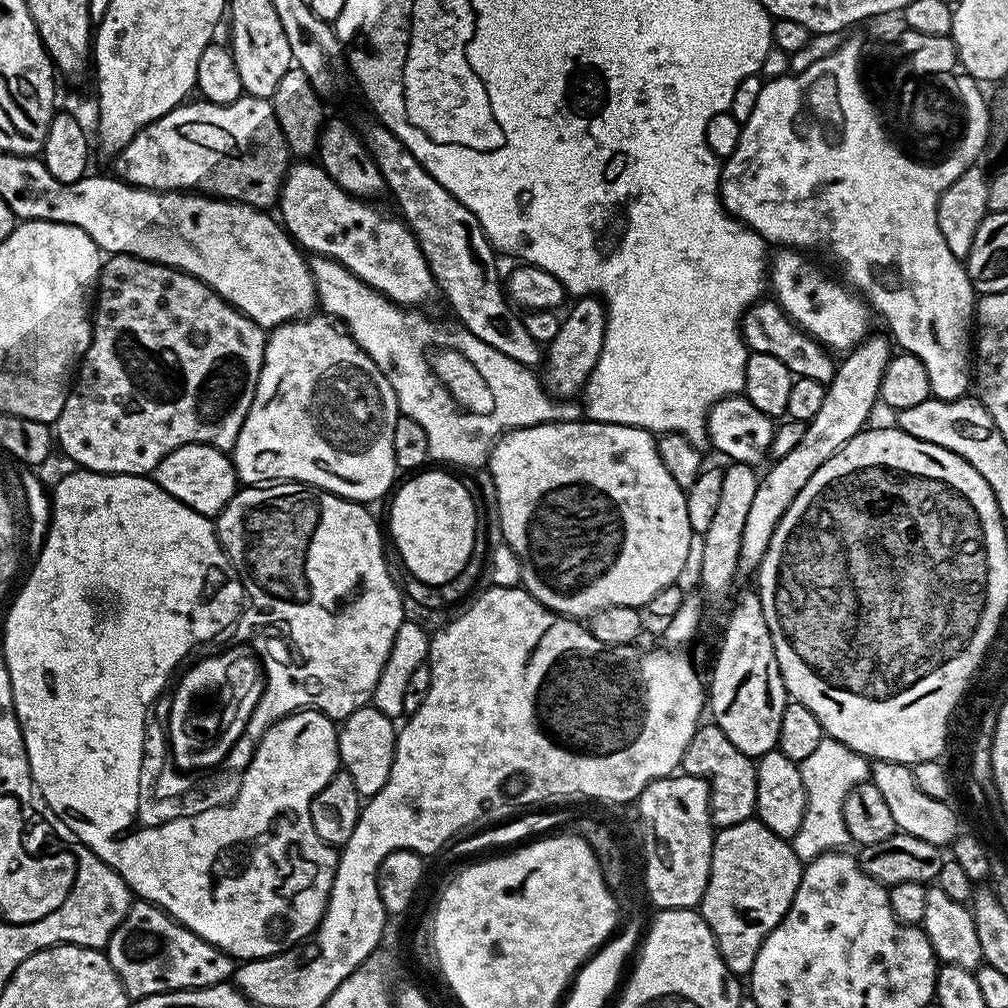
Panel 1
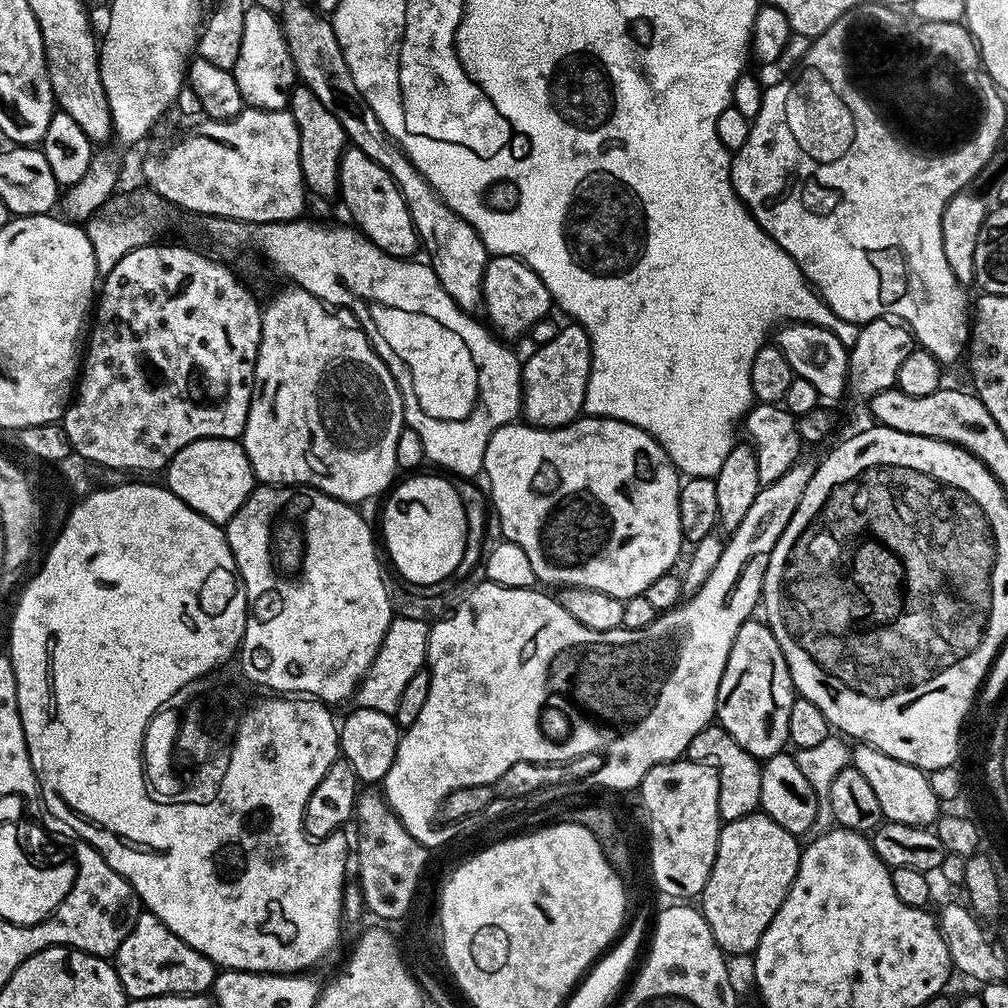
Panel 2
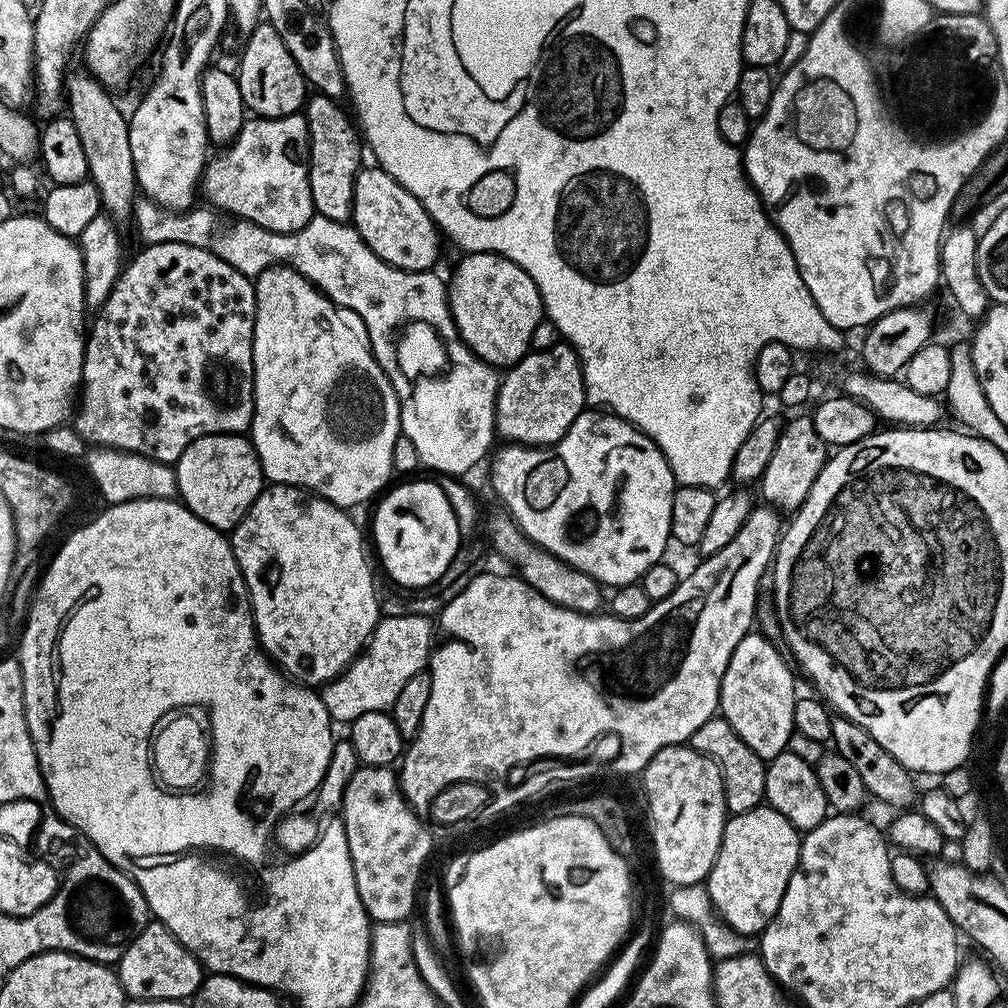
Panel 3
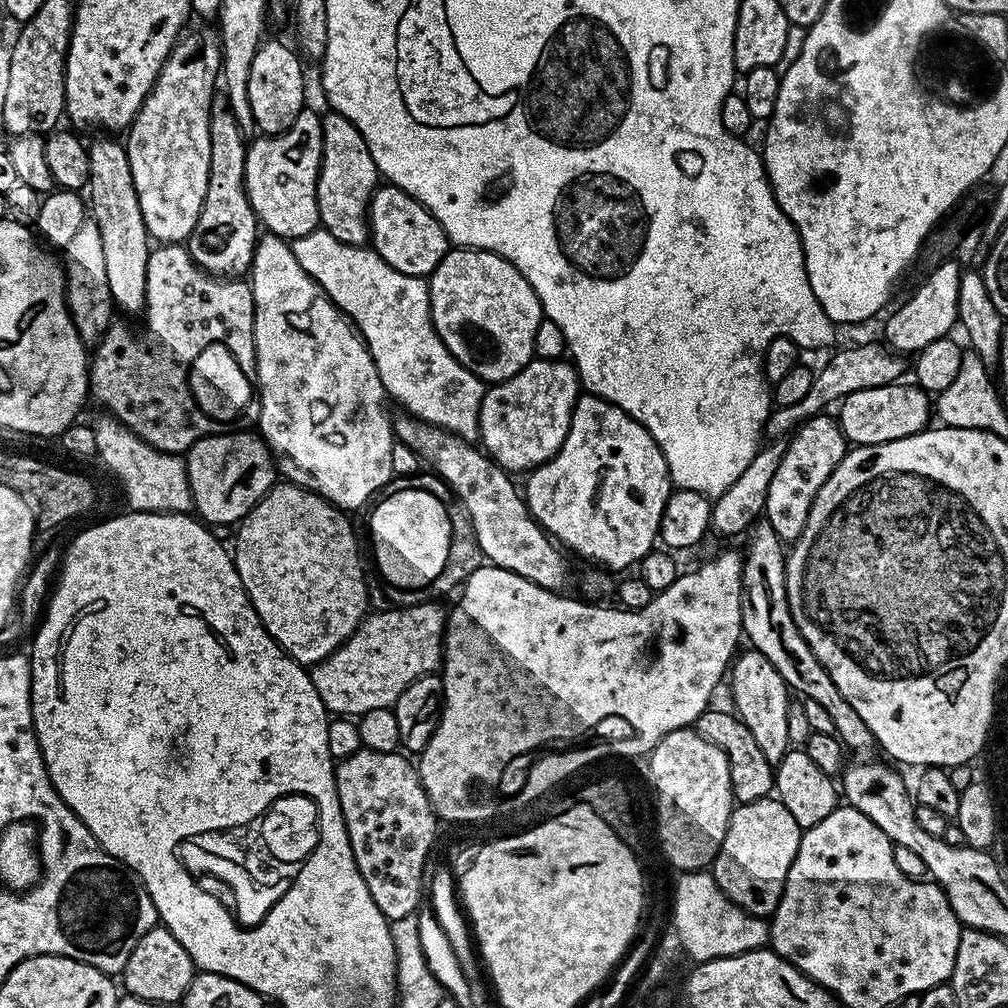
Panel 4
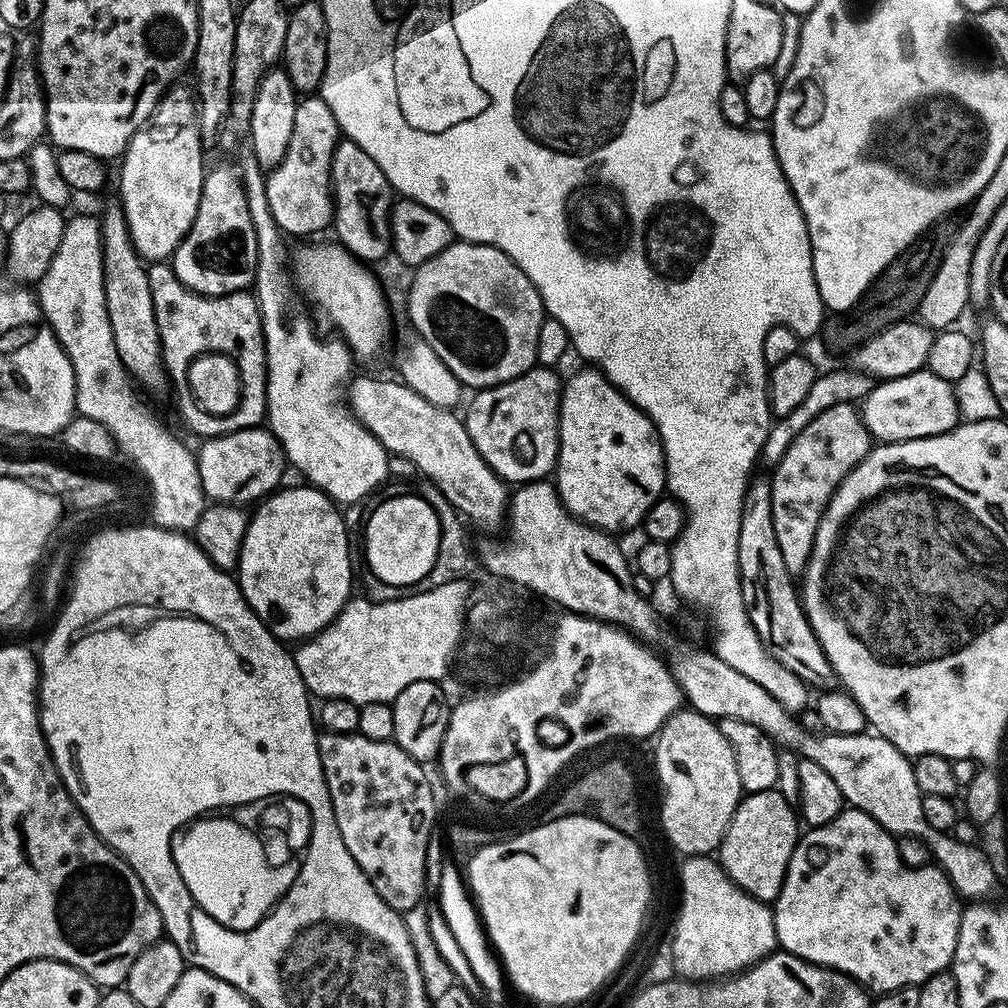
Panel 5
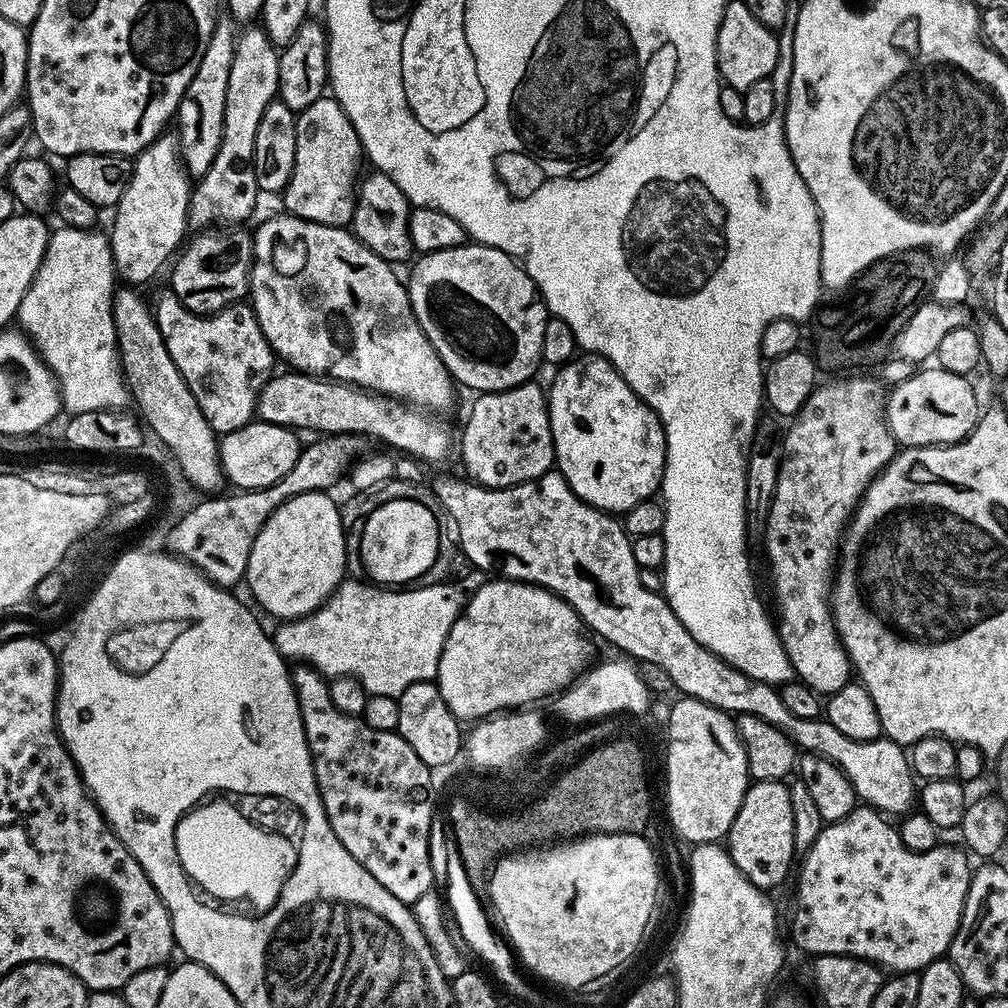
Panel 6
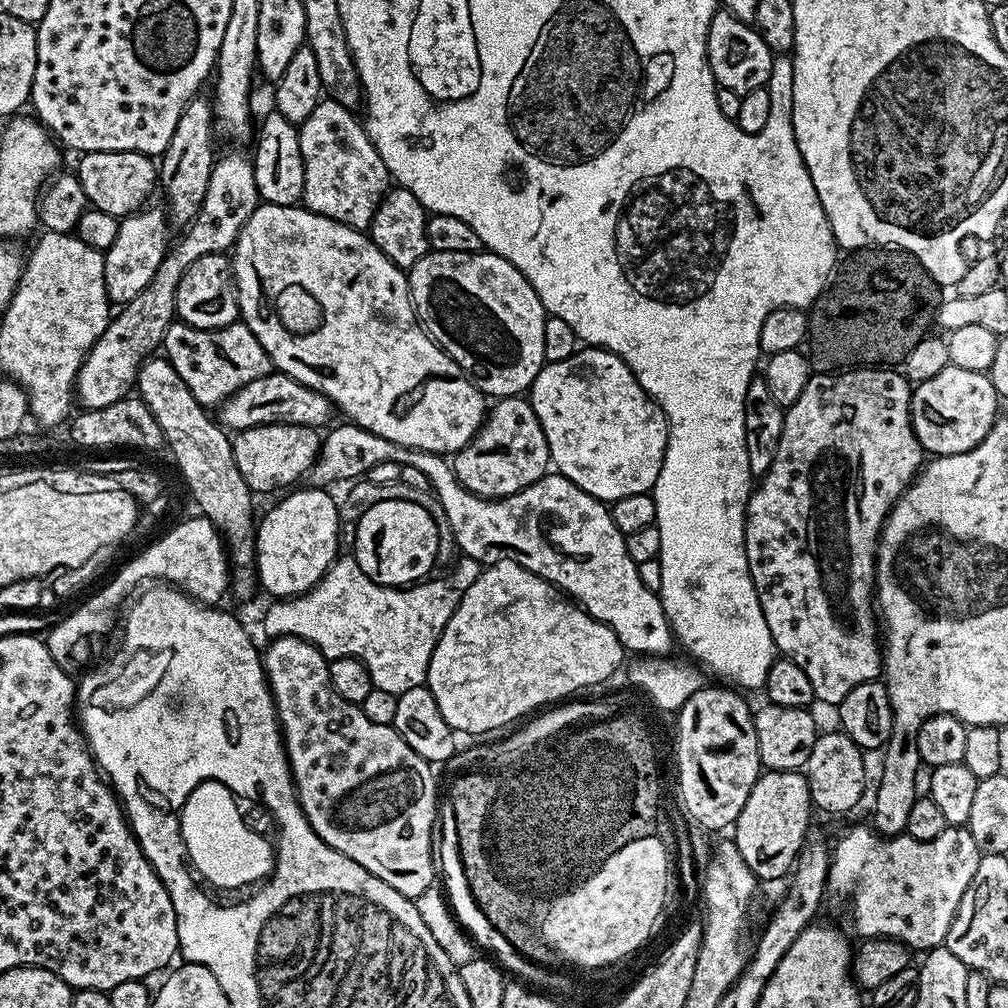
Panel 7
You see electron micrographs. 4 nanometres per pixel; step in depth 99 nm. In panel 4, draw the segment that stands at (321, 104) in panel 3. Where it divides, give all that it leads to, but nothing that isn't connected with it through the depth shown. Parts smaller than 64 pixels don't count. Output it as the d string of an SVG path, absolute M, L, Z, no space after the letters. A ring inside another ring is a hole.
M329 111L327 115L320 122L324 135L324 149L316 183L320 224L327 232L334 234L338 242L364 246L370 240L368 205L371 204L378 181L381 179L380 171L376 169L370 146L366 146L366 138L362 138L358 126L354 126L350 118L337 112Z

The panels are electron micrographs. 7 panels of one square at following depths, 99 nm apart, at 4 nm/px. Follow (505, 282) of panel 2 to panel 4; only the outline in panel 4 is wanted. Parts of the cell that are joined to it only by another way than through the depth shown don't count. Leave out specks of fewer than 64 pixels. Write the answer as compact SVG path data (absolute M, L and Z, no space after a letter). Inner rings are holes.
M453 247L438 262L438 266L427 277L428 301L432 325L442 338L446 350L485 382L499 382L518 374L534 358L534 334L542 319L540 299L526 278L506 258L497 252L483 252L480 248Z

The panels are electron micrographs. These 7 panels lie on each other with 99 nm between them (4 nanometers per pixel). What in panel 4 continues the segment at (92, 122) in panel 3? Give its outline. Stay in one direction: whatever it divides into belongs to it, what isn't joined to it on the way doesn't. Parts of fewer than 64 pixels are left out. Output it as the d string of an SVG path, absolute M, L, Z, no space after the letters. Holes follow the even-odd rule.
M104 138L108 140L96 140L93 144L87 145L88 161L90 162L90 170L88 171L88 182L86 185L86 200L90 205L90 218L98 226L98 234L102 237L102 258L106 258L106 283L110 285L110 294L112 295L113 305L117 309L120 308L124 312L136 312L136 314L143 313L146 307L146 262L148 261L148 254L150 251L150 237L146 230L146 222L142 218L142 206L138 206L138 190L134 190L134 174L130 174L130 158L128 157L127 147L123 143L120 144L119 139Z

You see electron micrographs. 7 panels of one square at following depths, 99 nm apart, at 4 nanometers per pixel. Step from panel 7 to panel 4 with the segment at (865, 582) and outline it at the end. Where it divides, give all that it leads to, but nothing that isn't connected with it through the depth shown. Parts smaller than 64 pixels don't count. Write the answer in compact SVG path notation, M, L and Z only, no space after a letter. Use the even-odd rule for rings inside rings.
M821 414L800 424L786 445L785 456L778 463L778 470L766 494L764 512L770 526L774 526L774 534L778 534L782 541L794 542L802 530L806 530L808 511L812 508L818 490L822 490L826 478L834 474L838 462L842 462L848 453L850 444L837 421L831 415Z

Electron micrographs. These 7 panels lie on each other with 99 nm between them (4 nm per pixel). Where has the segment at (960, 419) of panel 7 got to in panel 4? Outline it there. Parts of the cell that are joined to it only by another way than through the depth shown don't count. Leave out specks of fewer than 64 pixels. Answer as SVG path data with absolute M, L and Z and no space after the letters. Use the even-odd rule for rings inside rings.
M897 382L895 384L887 384L884 387L863 388L855 391L839 403L840 408L836 413L837 424L843 431L844 437L851 445L860 447L862 445L881 445L882 442L897 441L898 438L906 438L923 431L928 425L928 416L932 414L932 404L927 392L920 388L919 385L904 384L905 382Z

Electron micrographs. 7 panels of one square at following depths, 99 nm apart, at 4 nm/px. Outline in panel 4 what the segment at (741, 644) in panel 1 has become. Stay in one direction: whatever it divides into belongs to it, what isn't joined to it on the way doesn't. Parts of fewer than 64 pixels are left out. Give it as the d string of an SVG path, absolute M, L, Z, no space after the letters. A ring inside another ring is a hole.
M755 650L747 651L741 651L730 668L732 700L736 703L734 711L740 717L740 721L748 727L750 734L754 734L754 742L758 742L762 754L766 754L768 761L775 766L790 750L788 742L790 689L778 674L778 670L770 666L770 662L762 653Z

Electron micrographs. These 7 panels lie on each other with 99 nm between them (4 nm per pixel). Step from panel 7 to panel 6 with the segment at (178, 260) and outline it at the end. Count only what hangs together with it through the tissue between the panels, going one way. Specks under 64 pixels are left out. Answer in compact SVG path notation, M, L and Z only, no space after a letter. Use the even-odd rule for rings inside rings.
M248 26L239 33L226 88L222 143L210 170L193 187L188 204L188 225L191 229L204 230L215 224L238 226L245 223L244 220L255 210L260 191L254 170L254 139L257 138L264 109L279 95L279 65L279 51L263 27Z

